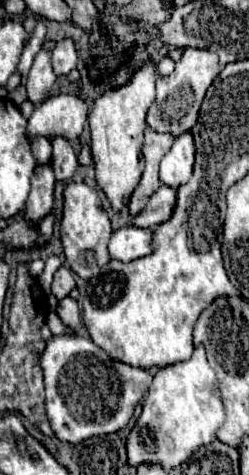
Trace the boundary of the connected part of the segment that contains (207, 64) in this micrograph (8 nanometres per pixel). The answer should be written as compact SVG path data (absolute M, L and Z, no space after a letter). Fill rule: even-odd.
M184 48L184 54L178 60L174 72L170 76L156 80L156 100L150 106L148 116L146 116L148 128L154 132L166 132L172 136L180 136L180 134L192 130L198 120L198 112L200 112L200 104L204 100L204 94L218 74L220 74L220 66L218 66L216 54L210 54L208 50Z

